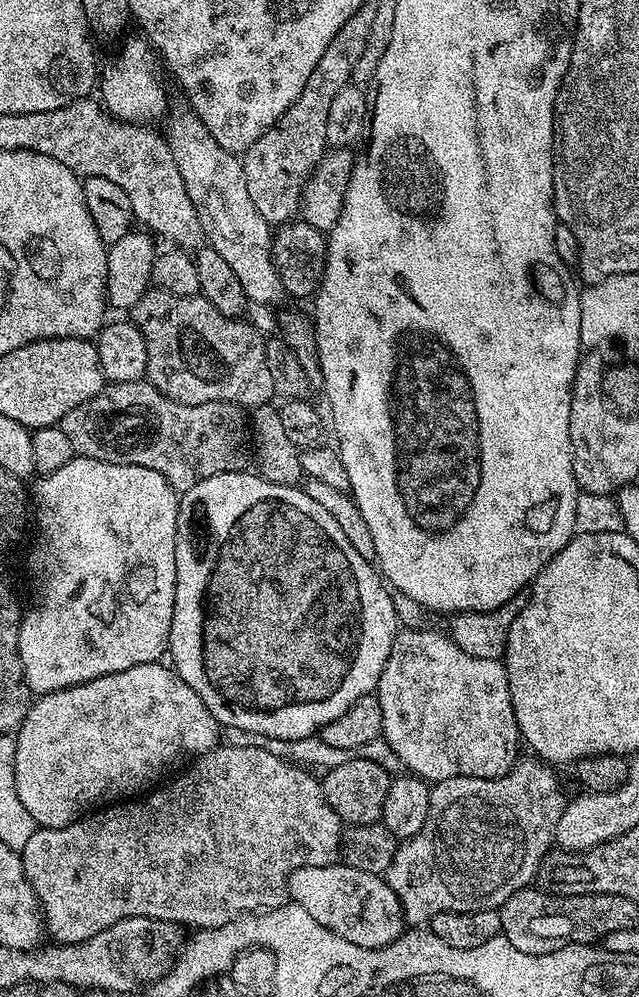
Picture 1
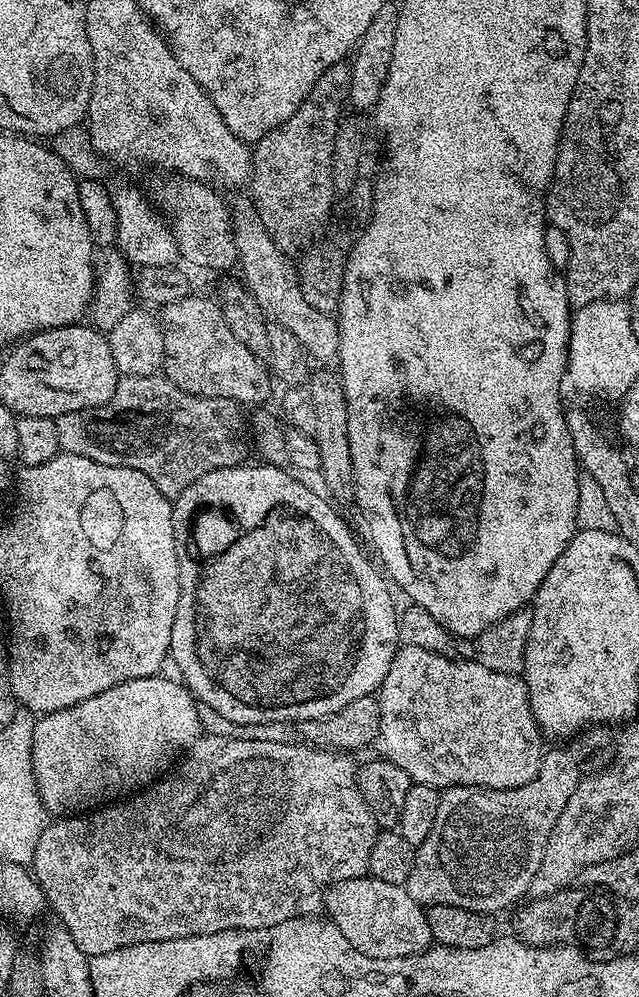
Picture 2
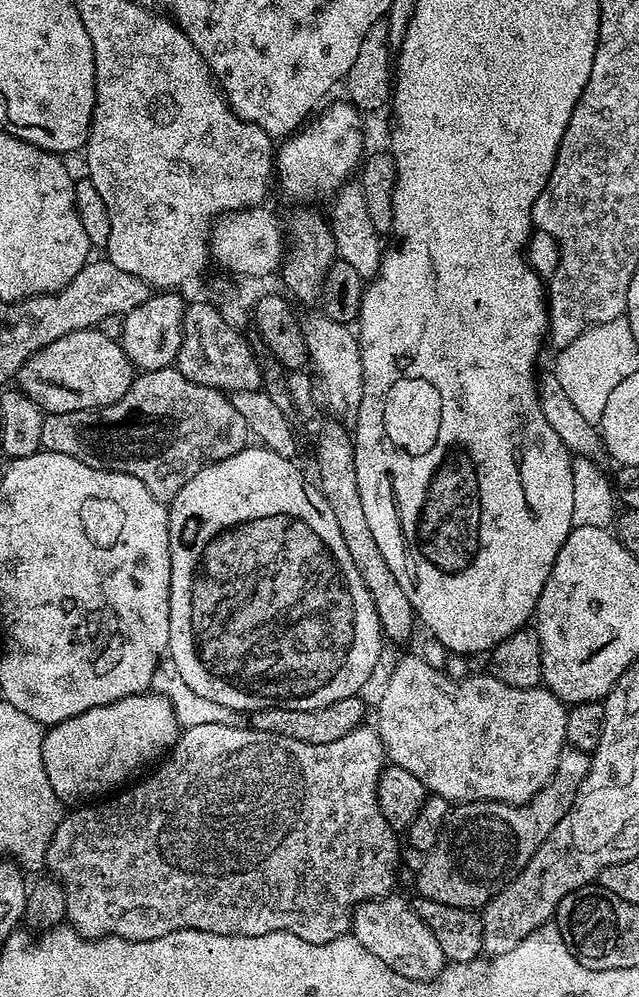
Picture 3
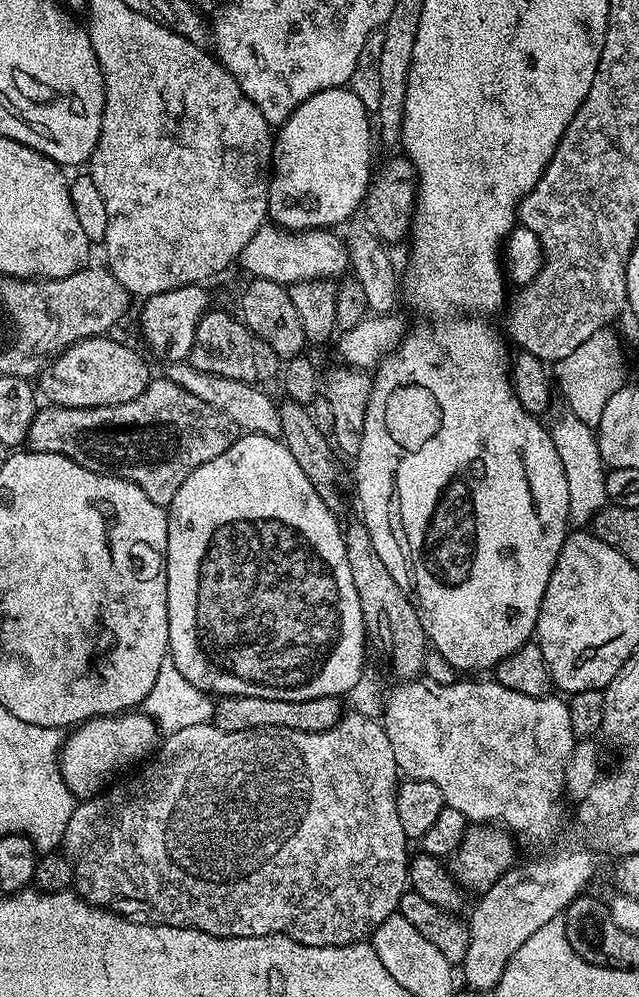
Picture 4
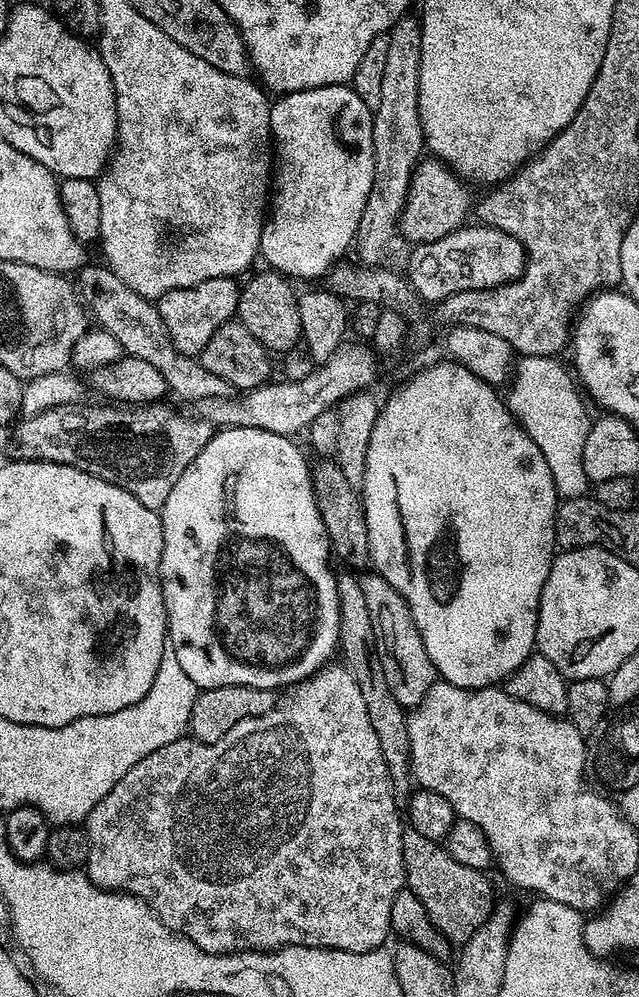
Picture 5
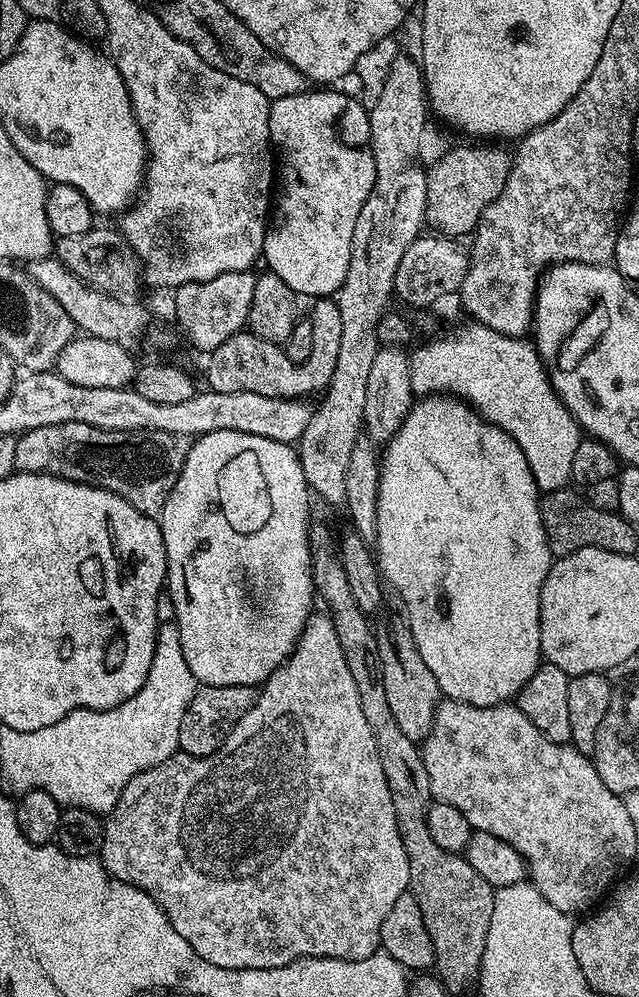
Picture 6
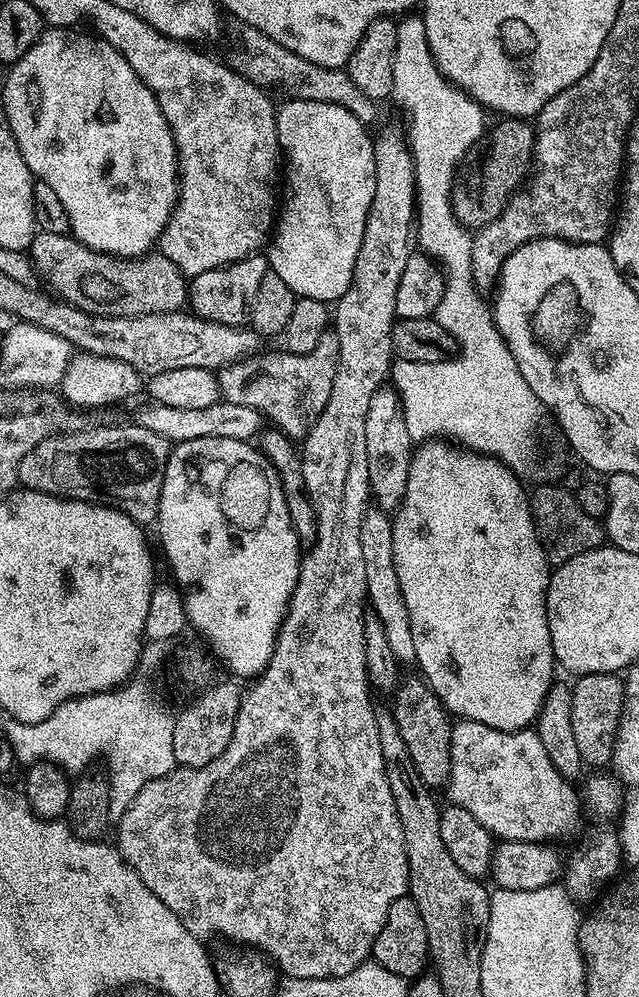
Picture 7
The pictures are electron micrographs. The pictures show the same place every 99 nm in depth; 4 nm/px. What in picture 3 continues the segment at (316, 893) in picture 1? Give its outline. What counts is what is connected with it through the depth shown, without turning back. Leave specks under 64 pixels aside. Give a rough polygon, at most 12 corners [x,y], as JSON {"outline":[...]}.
{"outline":[[397,894],[357,904],[351,935],[387,968],[432,980],[434,934]]}

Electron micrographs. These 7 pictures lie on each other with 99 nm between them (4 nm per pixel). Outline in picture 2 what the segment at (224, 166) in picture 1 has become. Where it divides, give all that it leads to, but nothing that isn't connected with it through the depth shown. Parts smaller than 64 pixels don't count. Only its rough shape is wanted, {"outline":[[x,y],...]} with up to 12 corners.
{"outline":[[234,204],[242,284],[317,365],[340,355],[340,326],[302,295],[297,265]]}

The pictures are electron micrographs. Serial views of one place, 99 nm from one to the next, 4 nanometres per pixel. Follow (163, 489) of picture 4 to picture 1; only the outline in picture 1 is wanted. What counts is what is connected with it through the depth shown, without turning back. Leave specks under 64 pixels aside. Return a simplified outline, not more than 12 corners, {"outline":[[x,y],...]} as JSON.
{"outline":[[109,383],[58,427],[76,456],[177,493],[250,464],[230,402]]}

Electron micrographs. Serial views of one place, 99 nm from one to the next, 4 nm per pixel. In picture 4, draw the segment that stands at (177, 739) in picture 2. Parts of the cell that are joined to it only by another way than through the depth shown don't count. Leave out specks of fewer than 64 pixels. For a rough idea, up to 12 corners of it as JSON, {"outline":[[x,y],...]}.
{"outline":[[140,710],[96,716],[67,733],[62,778],[90,800],[157,751]]}

